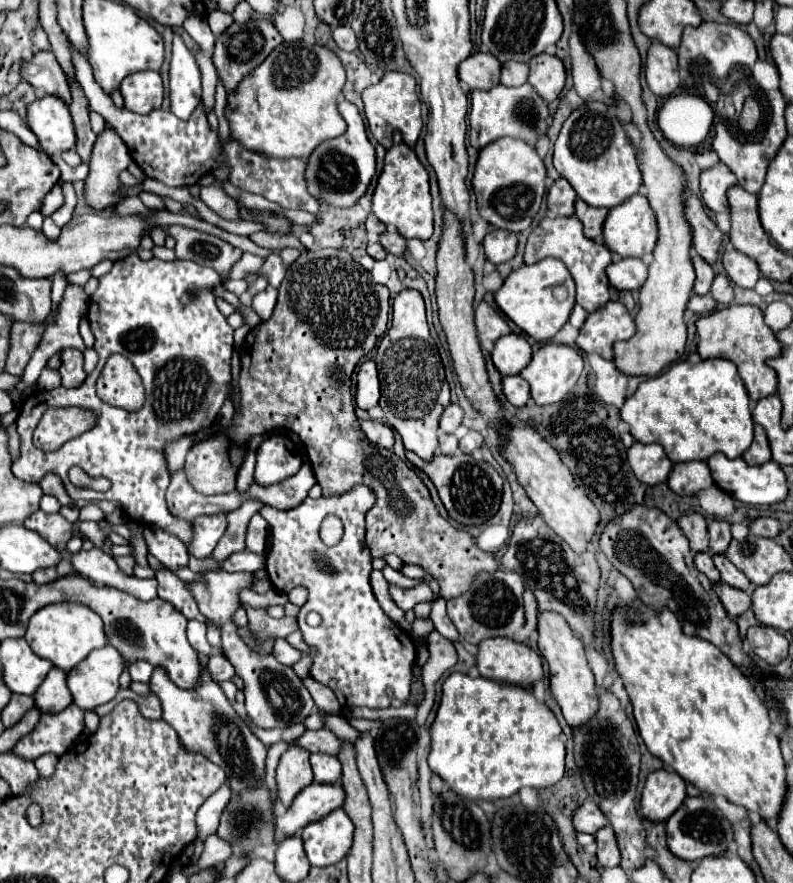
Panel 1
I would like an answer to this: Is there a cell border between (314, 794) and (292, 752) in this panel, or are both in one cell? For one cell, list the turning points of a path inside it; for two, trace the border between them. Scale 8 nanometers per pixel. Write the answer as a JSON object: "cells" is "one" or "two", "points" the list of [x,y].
{"cells":"two","points":[[283,809],[289,808],[293,799],[305,787],[314,782]]}

